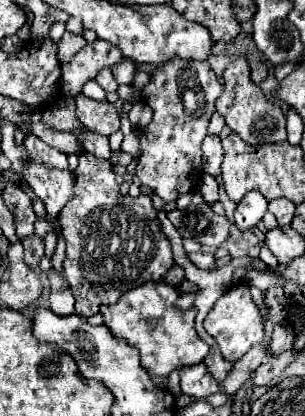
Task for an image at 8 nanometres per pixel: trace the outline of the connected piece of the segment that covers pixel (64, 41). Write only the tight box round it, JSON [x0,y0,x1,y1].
[59,32,85,62]

